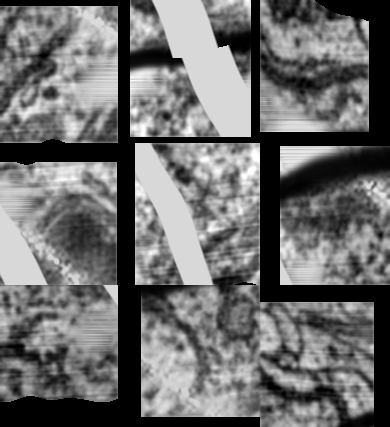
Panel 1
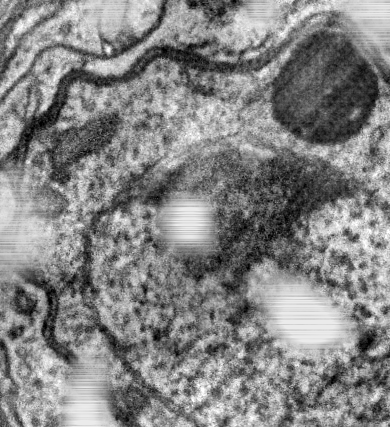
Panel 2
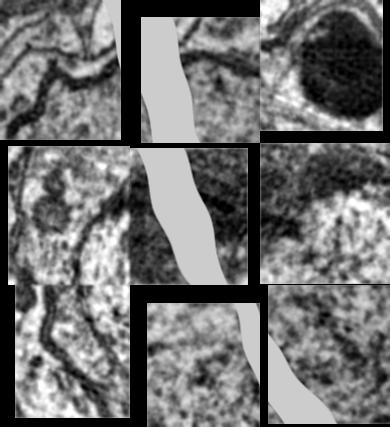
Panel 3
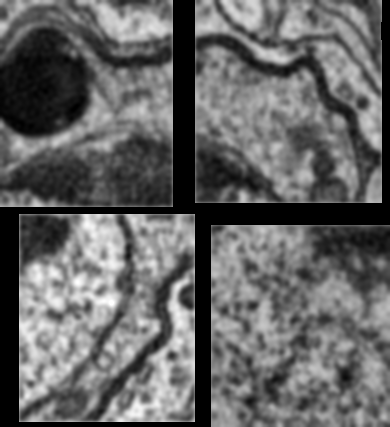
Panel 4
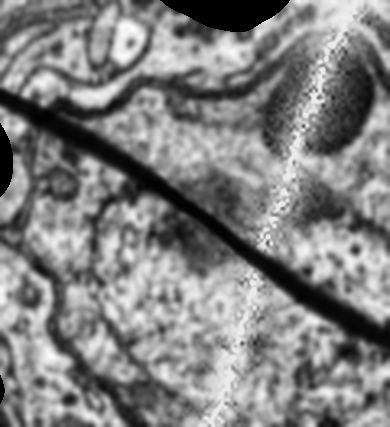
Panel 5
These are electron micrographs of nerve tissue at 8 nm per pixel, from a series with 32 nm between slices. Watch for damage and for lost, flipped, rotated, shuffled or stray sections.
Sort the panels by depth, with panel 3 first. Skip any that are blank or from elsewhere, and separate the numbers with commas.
3, 4, 1, 5, 2

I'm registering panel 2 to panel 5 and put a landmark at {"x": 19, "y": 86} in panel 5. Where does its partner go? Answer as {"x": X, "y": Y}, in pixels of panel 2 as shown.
{"x": 32, "y": 60}

